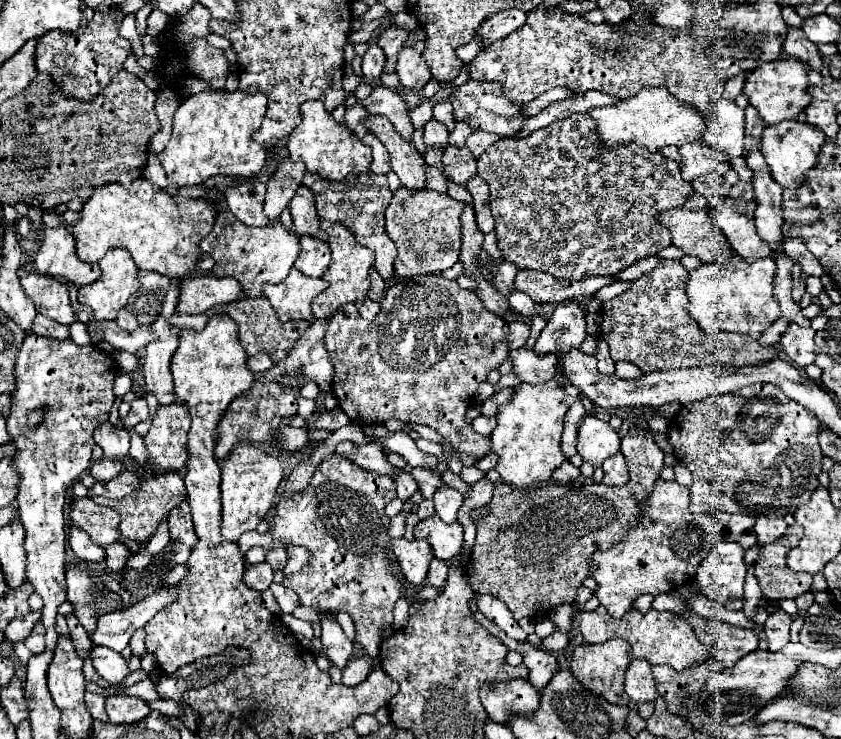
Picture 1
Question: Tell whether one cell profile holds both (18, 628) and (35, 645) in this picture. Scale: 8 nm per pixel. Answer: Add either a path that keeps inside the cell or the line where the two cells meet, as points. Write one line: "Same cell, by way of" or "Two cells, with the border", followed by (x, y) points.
Two cells, with the border (24, 642), (25, 639), (29, 637), (29, 635), (31, 634), (33, 627), (41, 620)

